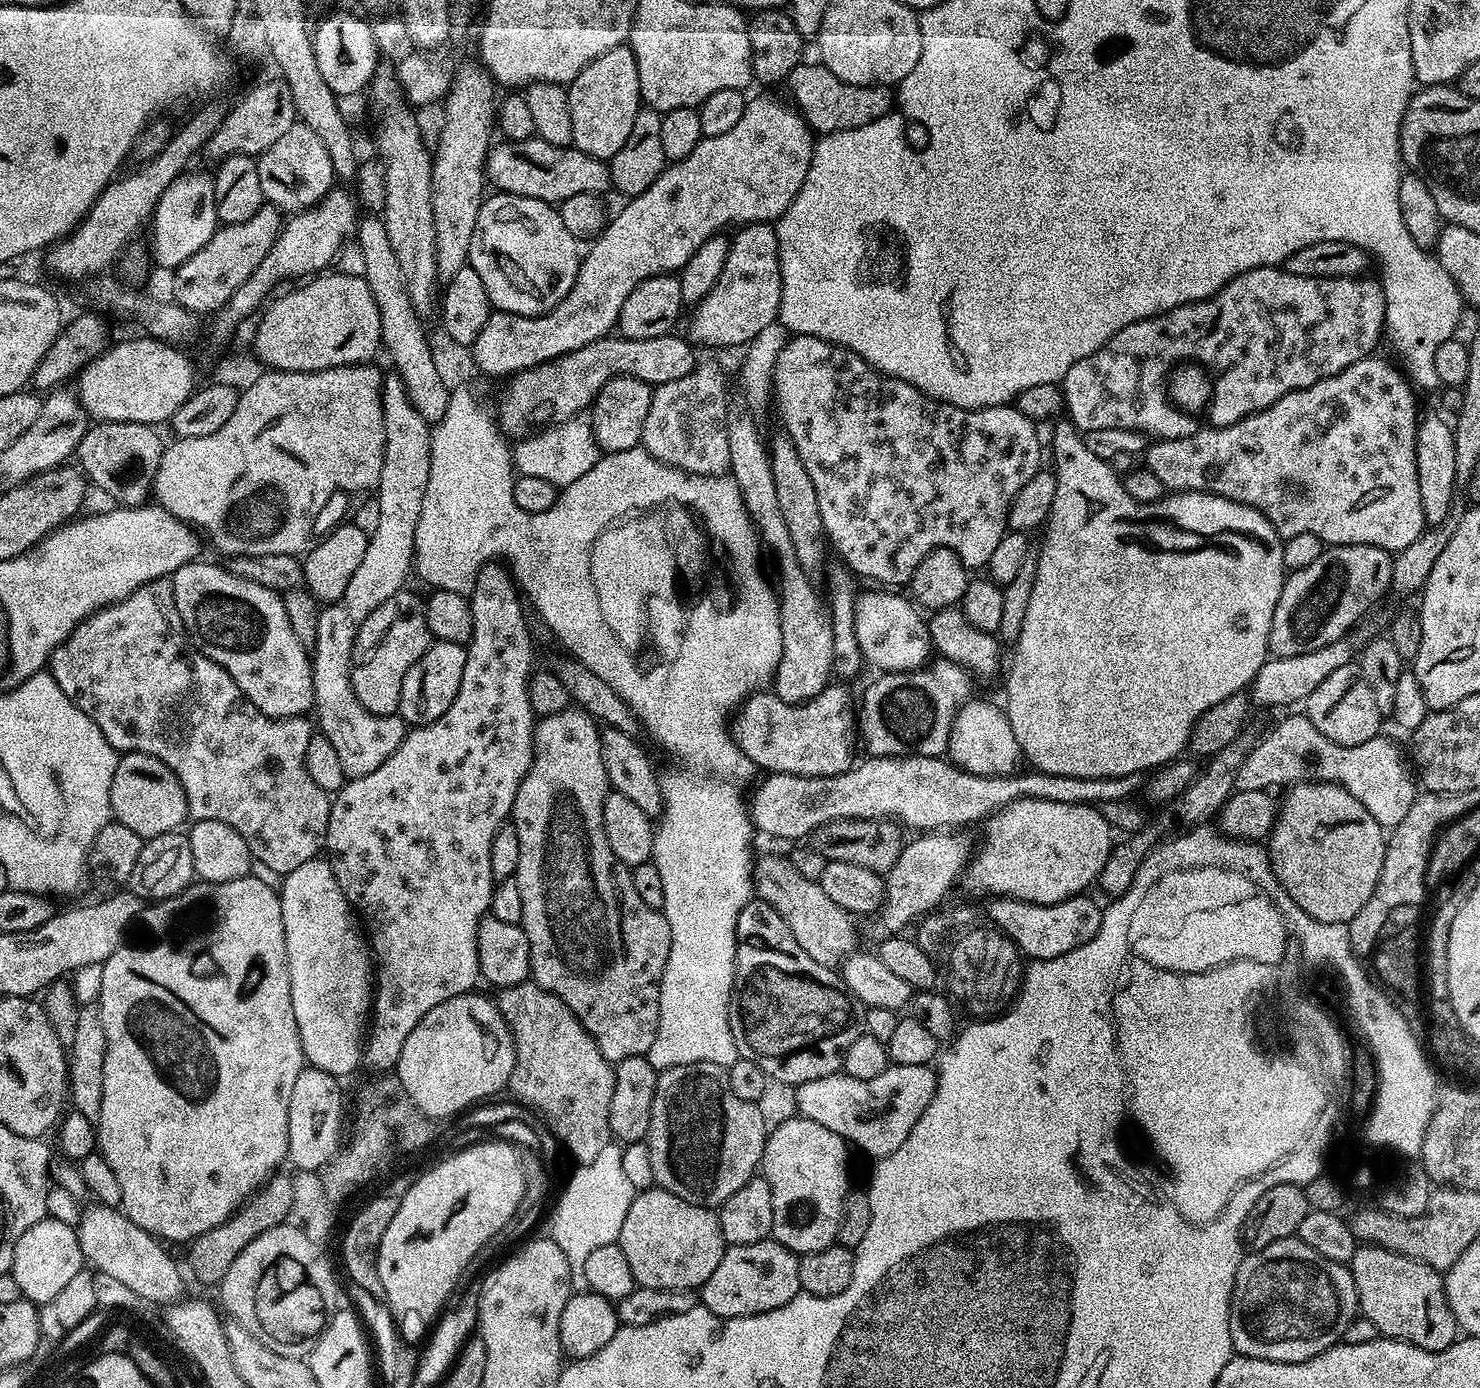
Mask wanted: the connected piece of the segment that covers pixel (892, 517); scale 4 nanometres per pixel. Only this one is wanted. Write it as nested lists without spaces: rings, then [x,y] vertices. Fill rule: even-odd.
[[[793,335],[782,346],[782,354],[778,354],[778,362],[774,362],[772,375],[774,408],[780,411],[783,431],[794,442],[794,450],[798,450],[798,458],[802,458],[802,466],[806,466],[810,479],[814,481],[814,491],[818,494],[818,510],[822,510],[822,526],[826,526],[828,543],[844,558],[843,563],[851,568],[859,577],[877,580],[880,586],[907,585],[911,581],[914,570],[936,548],[949,548],[962,558],[962,562],[970,570],[983,569],[990,562],[990,554],[994,554],[998,542],[1002,542],[1005,532],[1009,531],[1008,512],[1015,502],[1016,495],[1026,482],[1034,478],[1042,468],[1040,463],[1040,436],[1036,433],[1037,425],[1028,417],[1024,417],[1015,406],[1003,408],[959,408],[928,396],[922,390],[910,386],[910,382],[902,382],[897,376],[886,376],[883,372],[871,368],[863,358],[854,354],[849,348],[841,348],[817,336]]]

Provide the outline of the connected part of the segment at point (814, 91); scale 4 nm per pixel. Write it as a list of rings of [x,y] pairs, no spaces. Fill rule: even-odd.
[[[823,63],[800,65],[788,75],[786,89],[793,96],[795,107],[807,122],[809,128],[816,134],[854,130],[874,122],[878,118],[889,115],[894,108],[894,96],[887,87],[873,86],[867,88],[861,84],[842,82]]]

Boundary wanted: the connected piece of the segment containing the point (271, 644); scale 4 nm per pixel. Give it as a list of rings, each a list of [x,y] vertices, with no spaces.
[[[200,563],[182,566],[170,577],[178,614],[184,620],[184,627],[197,650],[222,666],[226,674],[234,678],[238,690],[242,690],[242,694],[246,694],[246,698],[250,698],[262,714],[285,720],[311,713],[314,708],[312,662],[290,626],[283,599],[277,593],[266,590],[266,586],[254,586],[254,582],[230,574],[227,567]]]

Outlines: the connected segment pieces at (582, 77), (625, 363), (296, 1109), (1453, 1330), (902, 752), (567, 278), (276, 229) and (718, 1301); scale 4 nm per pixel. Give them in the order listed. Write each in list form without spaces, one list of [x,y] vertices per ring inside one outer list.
[[[627,43],[619,44],[614,50],[606,50],[590,66],[586,66],[567,85],[570,102],[570,122],[572,123],[572,144],[594,158],[608,162],[622,142],[630,135],[634,118],[642,106],[640,83],[638,82],[638,62]]]
[[[609,334],[590,342],[590,346],[582,346],[582,350],[574,350],[570,354],[560,356],[557,360],[548,360],[539,364],[536,368],[527,368],[525,372],[518,372],[511,377],[508,389],[500,396],[500,416],[498,412],[498,423],[501,432],[505,437],[519,442],[525,437],[532,436],[534,430],[543,430],[555,424],[565,423],[568,420],[575,420],[581,415],[580,412],[589,407],[595,401],[596,395],[610,382],[619,376],[638,378],[650,385],[675,382],[678,378],[686,378],[690,370],[694,370],[698,363],[696,357],[697,349],[683,335],[669,334],[658,338],[626,338],[619,334]]]
[[[311,1066],[301,1067],[300,1073],[294,1078],[294,1086],[290,1090],[290,1098],[288,1099],[288,1154],[287,1159],[292,1160],[294,1169],[301,1172],[316,1172],[320,1167],[326,1166],[332,1161],[338,1149],[342,1144],[342,1132],[340,1136],[340,1084],[341,1081],[337,1077],[332,1076],[329,1072],[323,1072],[321,1068],[313,1068]]]
[[[1368,1242],[1357,1247],[1350,1271],[1359,1311],[1371,1320],[1381,1337],[1404,1340],[1431,1352],[1446,1350],[1458,1338],[1458,1325],[1444,1296],[1444,1282],[1437,1269]]]
[[[943,658],[933,659],[927,666],[915,668],[912,672],[885,672],[877,677],[865,690],[864,701],[858,704],[858,736],[862,744],[868,747],[867,755],[943,757],[948,750],[956,713],[973,695],[973,677],[962,666]]]
[[[492,194],[478,210],[468,264],[482,278],[493,309],[542,316],[570,294],[578,278],[581,245],[566,230],[559,211],[538,198]]]
[[[265,203],[258,214],[254,214],[254,218],[246,218],[246,222],[220,224],[210,242],[206,242],[206,246],[202,246],[194,258],[186,258],[186,262],[175,269],[175,303],[193,314],[219,313],[227,305],[234,290],[238,290],[238,286],[242,286],[242,282],[246,282],[246,278],[258,270],[258,262],[270,254],[270,246],[274,246],[280,237],[281,227],[282,213],[270,203]]]
[[[771,1238],[759,1240],[753,1244],[733,1244],[725,1251],[722,1262],[718,1262],[718,1270],[706,1278],[706,1282],[698,1289],[698,1300],[705,1308],[724,1319],[738,1318],[739,1316],[757,1316],[775,1308],[786,1306],[794,1297],[801,1295],[798,1282],[798,1266],[800,1265],[797,1253],[791,1252],[786,1246]]]

